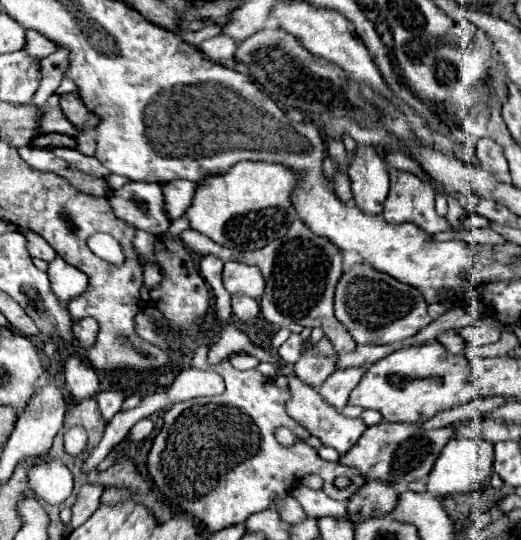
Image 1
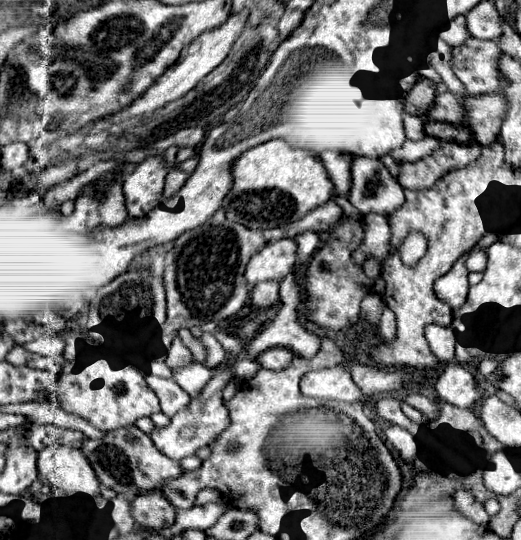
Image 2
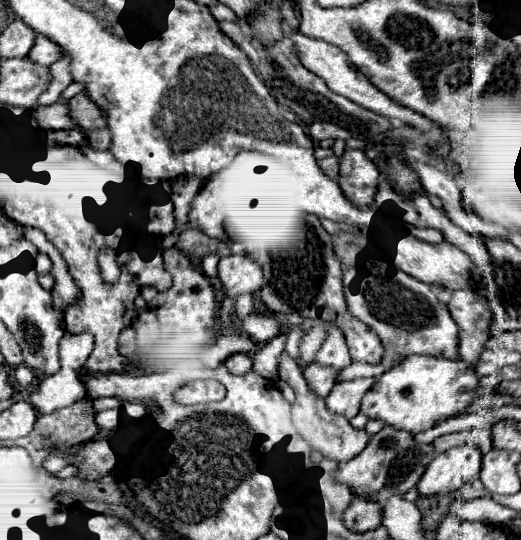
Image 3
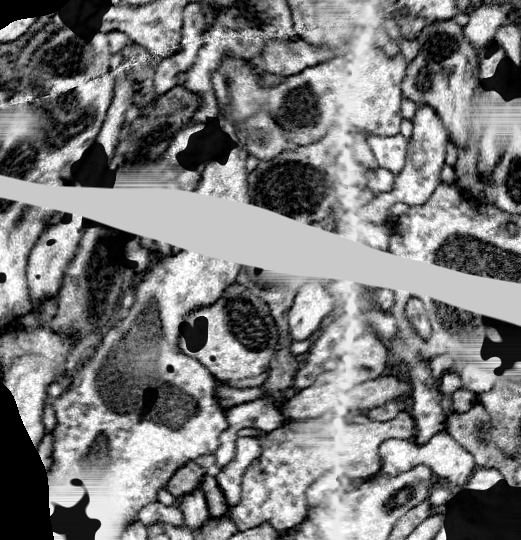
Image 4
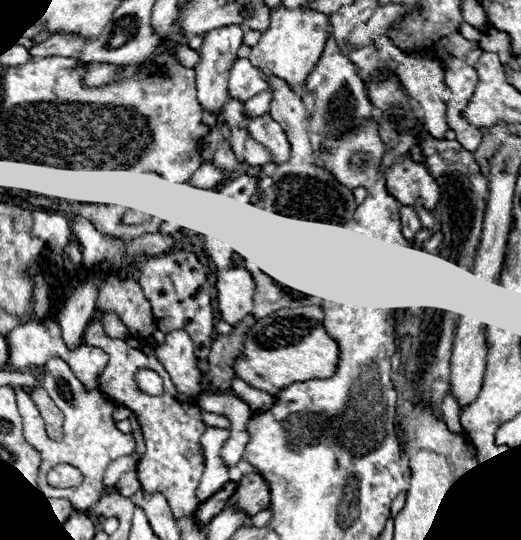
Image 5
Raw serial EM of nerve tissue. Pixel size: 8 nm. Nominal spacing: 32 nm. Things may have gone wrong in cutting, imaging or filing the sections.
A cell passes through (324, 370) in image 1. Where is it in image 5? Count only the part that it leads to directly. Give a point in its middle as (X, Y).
(232, 112)

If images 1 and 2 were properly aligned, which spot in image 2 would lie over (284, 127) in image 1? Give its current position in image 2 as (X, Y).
(240, 119)

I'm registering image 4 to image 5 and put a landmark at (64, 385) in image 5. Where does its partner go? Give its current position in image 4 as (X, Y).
(408, 488)

